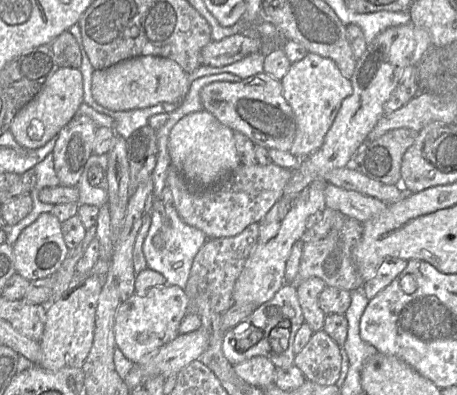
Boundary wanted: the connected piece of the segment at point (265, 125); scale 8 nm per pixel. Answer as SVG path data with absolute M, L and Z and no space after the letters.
M262 72L240 82L213 82L200 93L205 111L234 132L247 136L254 145L289 152L296 135L292 108L283 97L281 82Z

